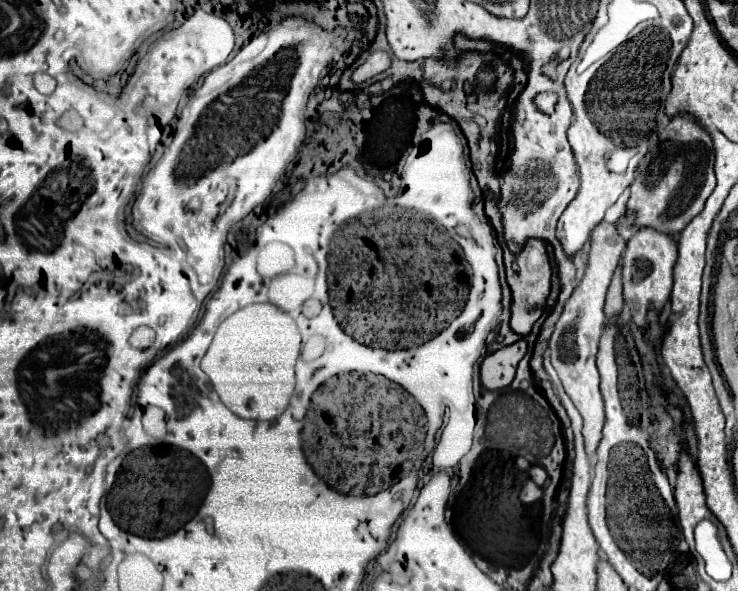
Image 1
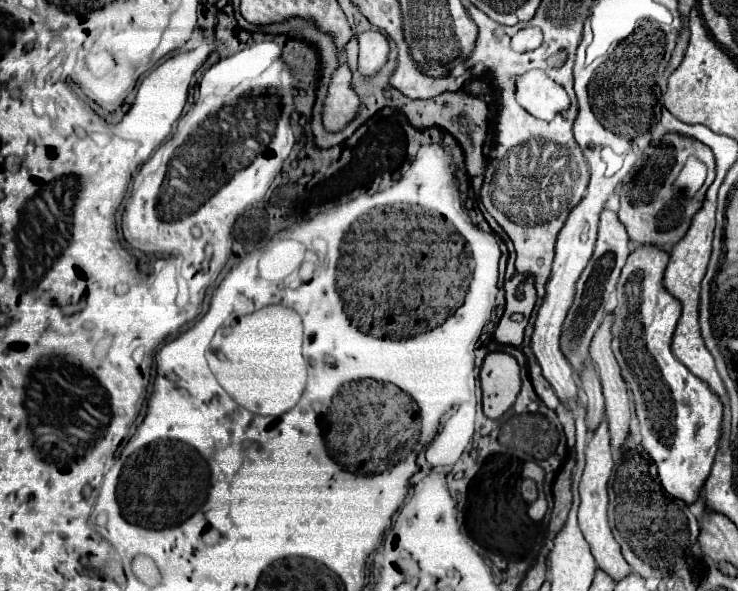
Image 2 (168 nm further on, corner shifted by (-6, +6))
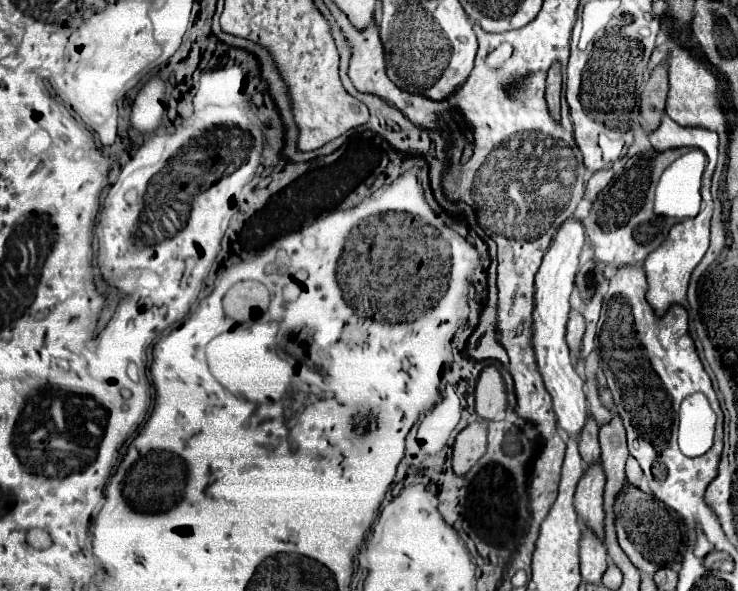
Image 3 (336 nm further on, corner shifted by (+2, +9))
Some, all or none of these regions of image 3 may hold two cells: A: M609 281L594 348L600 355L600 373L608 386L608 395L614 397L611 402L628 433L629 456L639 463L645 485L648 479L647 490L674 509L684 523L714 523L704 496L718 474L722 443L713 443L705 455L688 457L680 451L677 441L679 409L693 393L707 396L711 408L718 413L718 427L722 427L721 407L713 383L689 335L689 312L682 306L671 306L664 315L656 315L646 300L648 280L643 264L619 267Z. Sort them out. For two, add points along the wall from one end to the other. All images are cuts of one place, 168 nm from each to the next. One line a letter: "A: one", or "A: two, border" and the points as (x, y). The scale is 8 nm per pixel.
A: one

